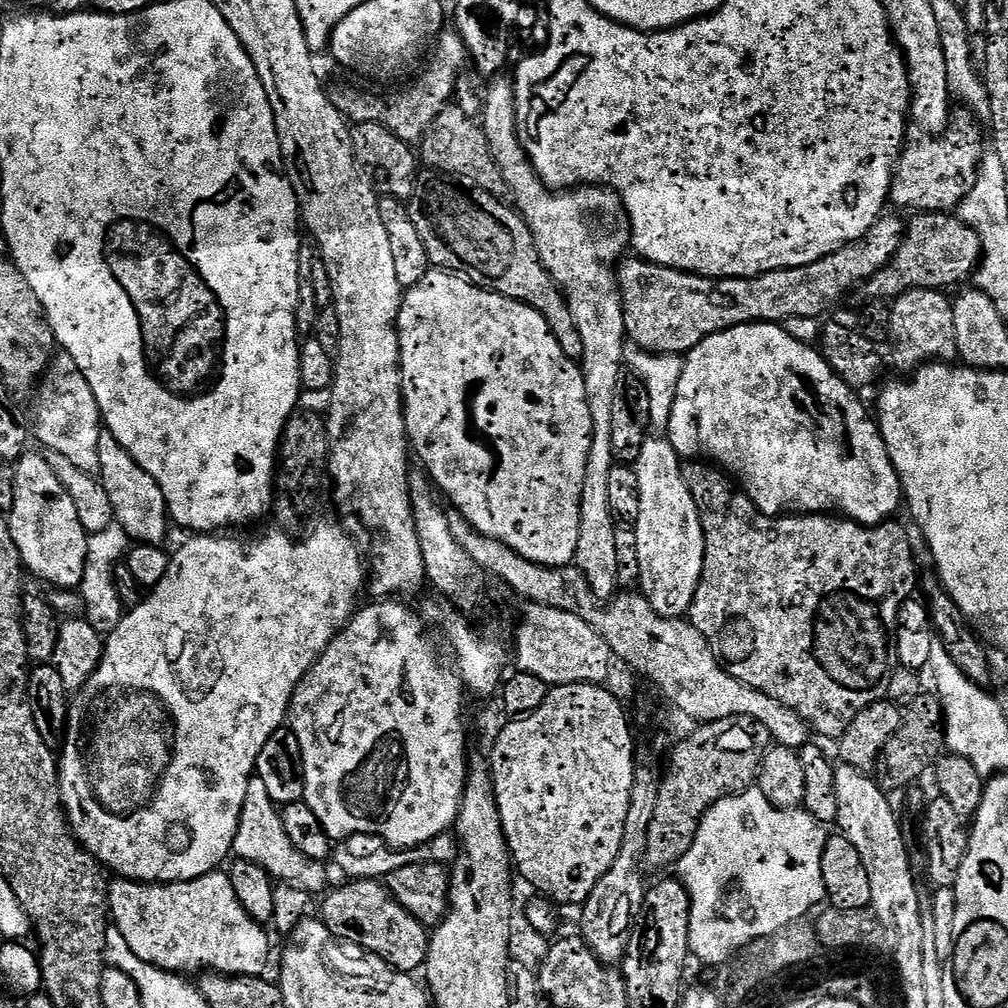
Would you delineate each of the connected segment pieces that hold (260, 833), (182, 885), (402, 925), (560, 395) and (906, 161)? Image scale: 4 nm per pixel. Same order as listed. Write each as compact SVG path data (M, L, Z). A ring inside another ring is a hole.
M249 787L240 812L239 828L232 843L233 855L262 867L271 879L311 894L323 893L325 865L321 861L311 860L302 854L302 850L294 848L291 838L285 834L283 817L280 814L278 817L276 811L275 803L263 787Z
M227 871L208 872L204 876L199 876L197 880L181 880L179 884L146 884L123 878L113 879L108 889L108 911L111 923L121 932L121 936L128 944L130 952L133 952L138 958L142 958L142 962L153 964L156 968L177 974L192 974L188 972L198 972L197 974L200 974L207 970L209 973L219 973L221 976L263 977L265 975L264 967L268 964L268 936L264 933L266 931L265 925L253 920L243 908L234 892L234 886Z
M349 879L348 884L341 888L336 888L332 893L329 891L323 897L324 901L319 901L318 916L330 930L330 934L341 942L355 944L357 948L373 952L378 958L382 958L397 972L407 972L409 974L423 969L424 961L428 959L428 942L430 932L425 925L420 924L400 905L397 900L390 895L387 887L380 880L353 880Z
M429 270L429 272L419 280L412 288L407 289L403 293L400 301L400 312L396 315L396 336L400 339L400 387L401 387L401 404L404 407L404 428L408 435L409 445L416 454L420 463L425 471L428 471L429 477L433 482L433 485L439 490L439 488L448 496L449 500L454 504L453 508L459 515L463 517L465 521L476 532L484 537L488 537L494 541L500 541L500 543L506 545L508 549L514 550L514 552L525 560L534 563L536 565L542 565L544 568L562 568L569 567L575 556L576 544L578 540L578 534L575 527L575 518L580 510L580 500L583 493L587 489L588 483L586 479L587 466L589 460L589 452L592 444L593 434L593 422L591 418L590 408L587 404L587 394L585 388L586 377L583 369L579 369L577 364L571 357L568 357L562 348L558 344L558 340L554 338L553 331L549 328L549 323L542 318L542 314L538 314L533 307L528 307L524 303L520 303L517 300L506 298L504 295L500 295L496 292L491 292L486 289L477 288L470 281L464 279L461 275L455 275L449 271L443 270Z
M964 124L961 128L952 126L943 135L935 138L920 138L917 144L912 144L909 148L907 145L901 151L892 174L891 203L896 203L900 208L913 208L913 213L916 214L927 214L929 212L948 214L956 210L974 186L980 166L982 153L980 132L975 128L977 125L972 124Z

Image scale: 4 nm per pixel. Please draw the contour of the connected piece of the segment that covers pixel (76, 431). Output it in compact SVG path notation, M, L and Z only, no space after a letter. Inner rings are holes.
M60 350L53 355L48 364L48 371L44 373L35 389L36 413L32 420L36 423L34 436L41 440L47 451L57 452L84 472L99 473L100 455L98 446L102 443L102 417L100 407L94 398L94 390L90 390L90 382L78 370L74 358Z

